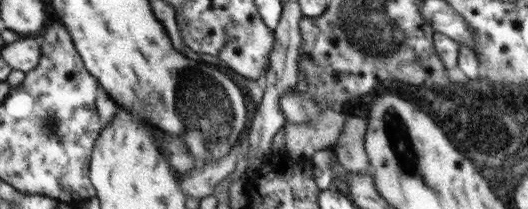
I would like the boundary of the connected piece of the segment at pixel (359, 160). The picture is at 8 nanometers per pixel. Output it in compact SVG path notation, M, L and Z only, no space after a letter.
M355 116L345 119L343 131L333 146L333 151L346 171L353 173L370 172L369 158L364 146L367 131L366 120Z

